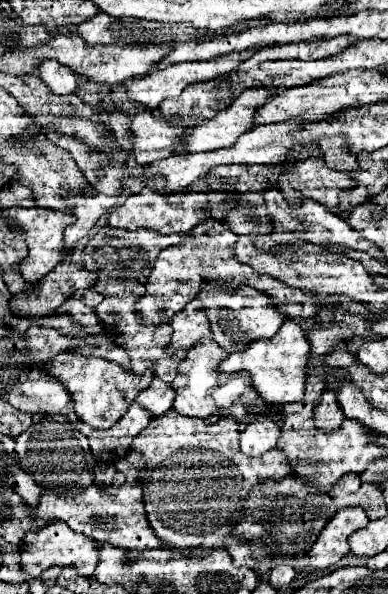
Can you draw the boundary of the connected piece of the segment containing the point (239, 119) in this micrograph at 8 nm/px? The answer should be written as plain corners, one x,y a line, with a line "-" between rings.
252,87
252,89
246,89
230,107
222,109
216,113
214,119
208,119
208,121
202,121
200,125
194,125
192,127
192,133
184,139
178,141
178,147
176,147
176,153
178,155
184,155
184,153
200,153
200,151
214,151
214,149
220,149
220,147
228,147
228,145
234,145
236,139
240,135
244,135
246,131
250,131
254,127
252,119
254,119
254,113
256,113
256,107
262,107
268,99
272,99
272,91
268,87

